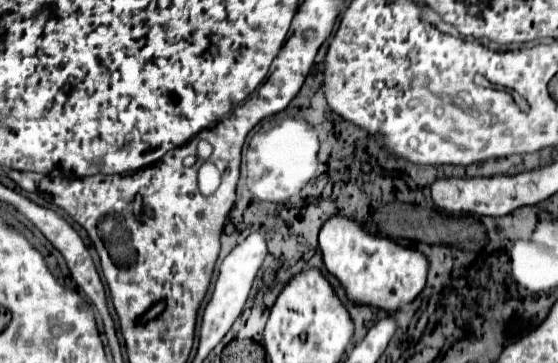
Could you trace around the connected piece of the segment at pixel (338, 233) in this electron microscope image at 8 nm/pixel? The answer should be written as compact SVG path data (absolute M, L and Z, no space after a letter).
M332 215L320 229L318 235L318 243L322 249L322 259L326 269L338 277L338 281L342 283L342 287L346 289L346 295L356 301L356 303L366 303L366 305L374 305L386 311L398 311L404 303L410 303L426 285L426 273L428 273L428 259L426 255L422 255L416 249L410 247L402 247L398 243L394 243L388 237L378 237L374 233L368 233L362 223L358 223L356 219L350 217L342 217L342 215Z

